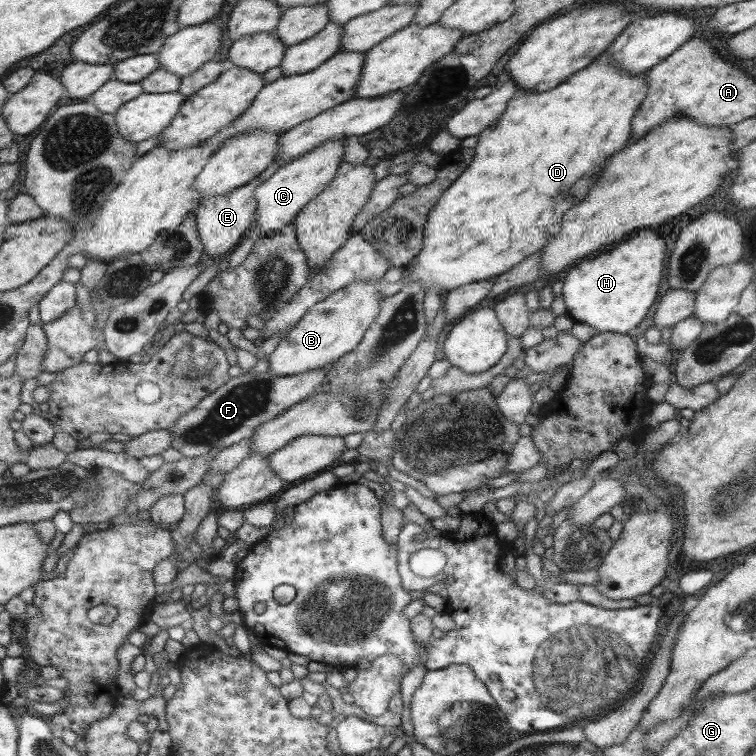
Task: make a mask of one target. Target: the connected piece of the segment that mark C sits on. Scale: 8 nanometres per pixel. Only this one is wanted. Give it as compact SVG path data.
M347 138L327 140L314 151L307 152L306 155L286 165L281 165L271 178L260 183L256 190L256 198L259 201L256 226L262 228L267 234L287 227L311 200L327 190L345 160L347 149L344 148L344 143L348 143Z

